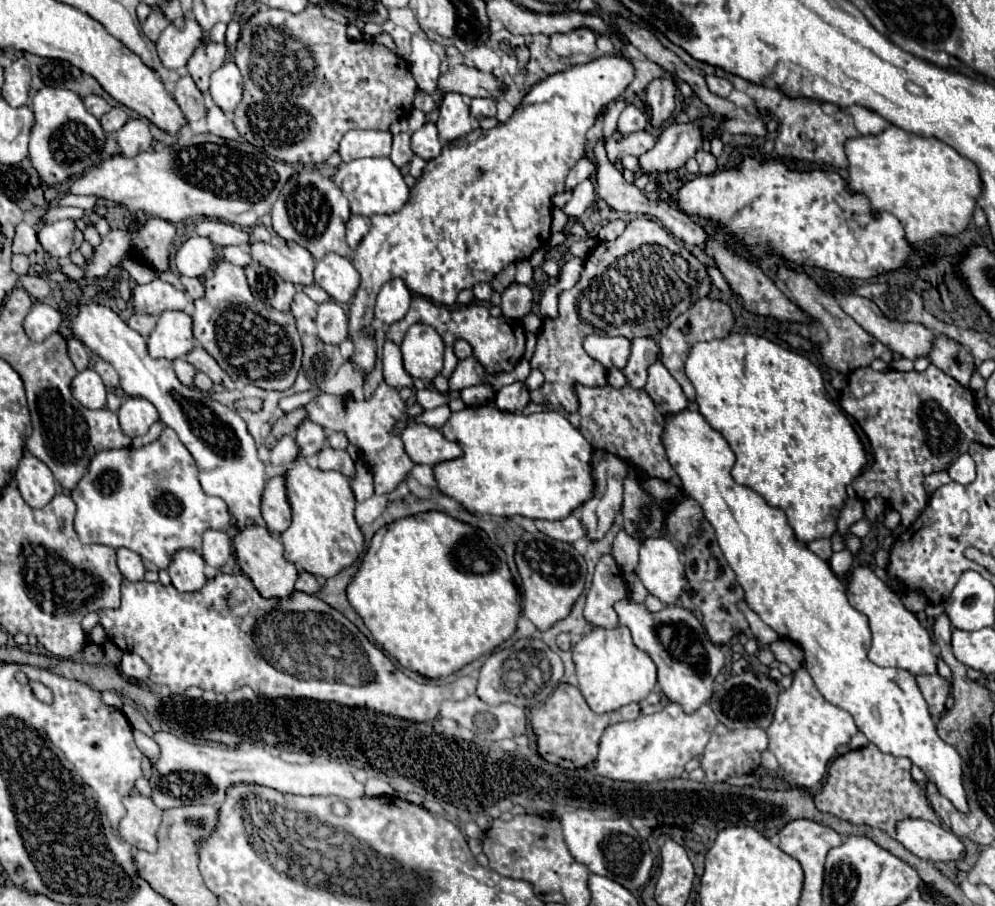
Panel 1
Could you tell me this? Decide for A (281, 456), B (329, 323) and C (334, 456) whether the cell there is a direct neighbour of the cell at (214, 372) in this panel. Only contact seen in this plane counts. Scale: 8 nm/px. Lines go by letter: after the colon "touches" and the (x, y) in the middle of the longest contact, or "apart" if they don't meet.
A: apart
B: apart
C: apart

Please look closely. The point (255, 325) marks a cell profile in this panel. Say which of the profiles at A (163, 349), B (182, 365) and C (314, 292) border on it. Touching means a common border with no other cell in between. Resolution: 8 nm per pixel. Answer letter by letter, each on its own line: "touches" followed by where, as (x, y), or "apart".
A: touches (192, 329)
B: apart
C: apart

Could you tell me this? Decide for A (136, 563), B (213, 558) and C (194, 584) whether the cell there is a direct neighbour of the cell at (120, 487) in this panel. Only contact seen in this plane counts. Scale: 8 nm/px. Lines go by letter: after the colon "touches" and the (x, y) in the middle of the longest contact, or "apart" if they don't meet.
A: touches (134, 552)
B: touches (205, 531)
C: touches (180, 550)

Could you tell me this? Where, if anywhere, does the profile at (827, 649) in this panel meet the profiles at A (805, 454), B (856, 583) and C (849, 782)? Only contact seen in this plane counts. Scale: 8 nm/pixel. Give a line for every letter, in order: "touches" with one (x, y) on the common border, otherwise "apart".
A: touches (744, 484)
B: touches (868, 637)
C: touches (891, 754)

